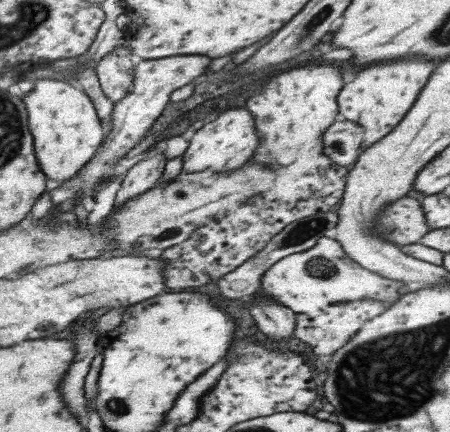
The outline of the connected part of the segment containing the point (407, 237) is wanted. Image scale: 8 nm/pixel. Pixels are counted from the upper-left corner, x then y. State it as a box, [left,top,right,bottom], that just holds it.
[371,196,429,248]

